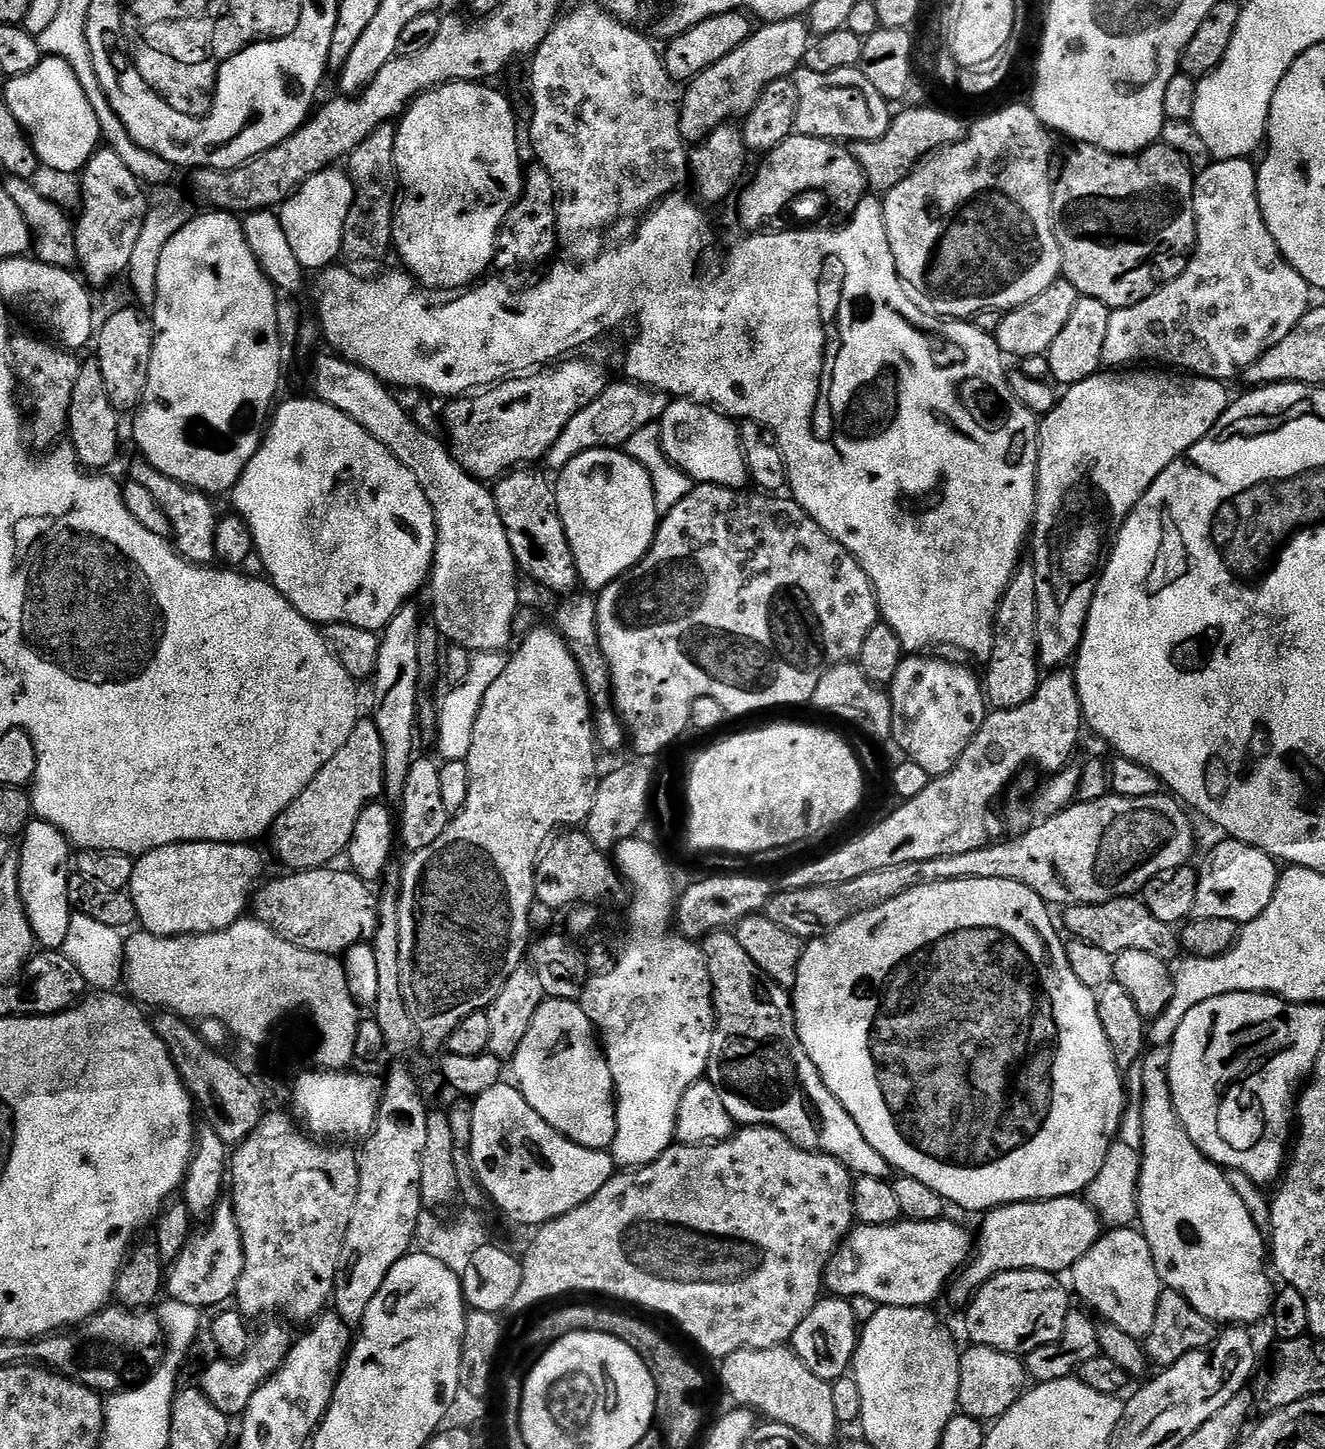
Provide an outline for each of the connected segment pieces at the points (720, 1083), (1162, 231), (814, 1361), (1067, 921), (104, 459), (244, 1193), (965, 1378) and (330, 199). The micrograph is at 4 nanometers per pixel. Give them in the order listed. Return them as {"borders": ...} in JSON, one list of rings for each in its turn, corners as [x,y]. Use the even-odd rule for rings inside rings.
{"borders":[[[[721,930],[708,933],[707,936],[703,937],[702,947],[706,958],[706,966],[710,970],[712,1004],[716,1008],[716,1029],[714,1030],[714,1042],[710,1046],[706,1079],[712,1083],[714,1090],[718,1090],[719,1096],[722,1097],[722,1102],[726,1105],[726,1114],[730,1114],[733,1122],[740,1126],[762,1124],[765,1128],[778,1130],[782,1134],[786,1134],[786,1138],[790,1138],[790,1142],[794,1142],[794,1146],[798,1146],[807,1152],[826,1154],[830,1158],[845,1164],[849,1172],[856,1176],[869,1176],[870,1178],[888,1180],[894,1172],[892,1165],[886,1162],[886,1158],[882,1158],[882,1154],[878,1154],[878,1150],[874,1150],[874,1146],[870,1146],[870,1142],[866,1142],[862,1130],[858,1130],[858,1122],[854,1122],[854,1118],[850,1118],[850,1114],[842,1106],[842,1102],[838,1102],[838,1098],[834,1098],[834,1094],[830,1094],[830,1090],[826,1086],[826,1082],[822,1082],[820,1072],[814,1066],[814,1062],[810,1062],[810,1054],[806,1054],[806,1050],[796,1033],[796,1011],[792,1008],[792,997],[789,989],[778,986],[767,974],[762,970],[758,970],[758,965],[750,959],[750,954],[746,954],[746,950],[742,950],[742,942],[738,942],[738,938],[731,931]]],[[[1165,142],[1151,144],[1143,152],[1117,154],[1095,148],[1093,144],[1069,143],[1064,152],[1064,165],[1059,165],[1058,179],[1052,185],[1052,228],[1056,231],[1056,241],[1062,254],[1062,276],[1076,287],[1080,296],[1089,296],[1102,302],[1110,310],[1129,308],[1154,294],[1162,285],[1178,278],[1196,251],[1196,215],[1194,214],[1194,172],[1188,169],[1184,156],[1176,148]]],[[[829,1295],[820,1299],[814,1310],[810,1310],[806,1318],[802,1318],[802,1326],[794,1330],[790,1347],[798,1354],[798,1358],[802,1358],[802,1362],[806,1362],[806,1366],[810,1366],[813,1374],[818,1374],[818,1378],[831,1382],[851,1369],[859,1338],[860,1328],[854,1318],[851,1299]]],[[[1119,896],[1117,900],[1101,904],[1069,904],[1063,912],[1063,931],[1068,931],[1069,937],[1090,942],[1090,946],[1098,946],[1098,950],[1113,954],[1122,950],[1150,950],[1150,954],[1172,962],[1177,959],[1176,951],[1179,953],[1182,948],[1177,929],[1154,918],[1140,898]]],[[[95,358],[85,359],[78,370],[78,382],[74,382],[74,394],[70,398],[67,439],[76,451],[81,468],[85,470],[108,470],[120,452],[121,413],[110,402],[106,382],[102,378],[102,366]]],[[[265,1111],[263,1118],[254,1126],[254,1130],[242,1143],[235,1145],[230,1156],[230,1194],[232,1190],[230,1203],[236,1215],[238,1230],[242,1234],[242,1250],[244,1251],[244,1265],[241,1277],[238,1278],[234,1304],[241,1316],[245,1318],[264,1316],[267,1312],[281,1312],[282,1315],[307,1325],[329,1307],[332,1290],[336,1283],[338,1258],[342,1254],[342,1242],[346,1242],[346,1230],[350,1227],[350,1214],[354,1214],[354,1198],[358,1198],[360,1166],[354,1159],[353,1153],[351,1156],[344,1148],[327,1148],[324,1145],[327,1143],[321,1142],[309,1135],[307,1131],[301,1130],[297,1121],[289,1113],[288,1116],[284,1112]]],[[[979,1346],[969,1347],[969,1352],[965,1351],[960,1357],[960,1377],[958,1378],[958,1408],[963,1415],[974,1418],[981,1422],[995,1422],[999,1420],[1002,1414],[1006,1414],[1006,1410],[1010,1410],[1010,1406],[1014,1406],[1014,1402],[1018,1402],[1018,1398],[1023,1396],[1026,1391],[1026,1385],[1029,1383],[1030,1377],[1024,1367],[1024,1361],[1019,1356],[1011,1356],[1005,1352],[999,1352],[993,1348],[982,1348]]],[[[333,166],[311,176],[279,205],[278,215],[290,240],[290,247],[305,270],[323,270],[335,261],[332,260],[335,256],[341,255],[342,234],[354,199],[352,191],[352,179],[347,171]]]]}

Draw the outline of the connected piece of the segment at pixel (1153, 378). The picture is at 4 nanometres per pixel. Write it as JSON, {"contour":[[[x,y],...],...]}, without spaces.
{"contour":[[[1104,370],[1099,374],[1086,378],[1082,382],[1071,385],[1068,392],[1057,399],[1055,406],[1049,410],[1048,415],[1039,421],[1040,426],[1040,457],[1038,458],[1038,470],[1036,471],[1036,518],[1034,527],[1030,533],[1030,563],[1036,575],[1038,586],[1038,614],[1036,615],[1036,641],[1038,642],[1038,654],[1040,655],[1040,667],[1044,670],[1060,670],[1064,664],[1073,659],[1080,651],[1080,643],[1084,637],[1084,627],[1088,621],[1090,602],[1096,593],[1096,583],[1100,580],[1101,571],[1106,563],[1106,557],[1116,539],[1124,520],[1138,506],[1142,494],[1150,490],[1150,486],[1175,460],[1180,459],[1185,452],[1190,450],[1222,418],[1222,414],[1228,409],[1230,395],[1223,383],[1211,380],[1205,376],[1193,376],[1191,374],[1177,374],[1172,370],[1152,370],[1156,372],[1136,372],[1140,370]]]}

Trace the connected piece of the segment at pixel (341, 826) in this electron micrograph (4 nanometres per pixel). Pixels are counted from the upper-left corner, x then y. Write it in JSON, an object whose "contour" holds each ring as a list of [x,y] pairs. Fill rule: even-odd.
{"contour":[[[361,718],[354,726],[354,734],[346,738],[346,746],[314,774],[314,782],[310,782],[310,786],[306,786],[306,790],[302,790],[302,794],[298,794],[298,798],[294,798],[272,823],[273,854],[288,870],[331,865],[347,853],[358,814],[384,795],[384,739],[378,734],[375,719]]]}

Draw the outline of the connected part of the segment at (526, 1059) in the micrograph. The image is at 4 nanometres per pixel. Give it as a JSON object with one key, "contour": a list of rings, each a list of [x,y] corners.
{"contour":[[[545,999],[544,1006],[538,1010],[534,1022],[528,1024],[526,1038],[522,1038],[522,1046],[518,1046],[515,1056],[513,1056],[510,1061],[510,1067],[512,1067],[513,1074],[516,1075],[516,1080],[514,1079],[515,1087],[520,1089],[521,1094],[526,1098],[526,1102],[530,1107],[533,1108],[554,1131],[559,1132],[561,1136],[570,1138],[578,1146],[603,1148],[605,1150],[611,1149],[614,1138],[616,1137],[616,1087],[612,1081],[608,1060],[604,1057],[604,1049],[601,1041],[598,1039],[598,1033],[596,1029],[592,1027],[590,1018],[586,1018],[584,1009],[580,1007],[577,1001]]]}

